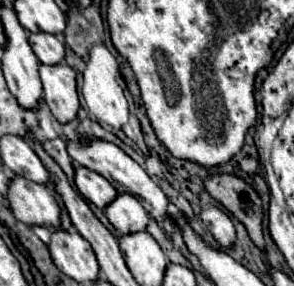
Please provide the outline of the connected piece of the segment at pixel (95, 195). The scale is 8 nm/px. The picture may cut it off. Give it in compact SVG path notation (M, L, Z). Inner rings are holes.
M86 167L76 169L76 185L78 185L82 197L84 197L88 203L92 203L92 205L96 205L98 209L102 209L102 211L104 211L104 209L116 199L116 195L118 195L118 191L116 191L102 175L98 175L98 173L94 173L94 171L86 169Z

